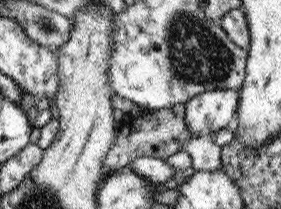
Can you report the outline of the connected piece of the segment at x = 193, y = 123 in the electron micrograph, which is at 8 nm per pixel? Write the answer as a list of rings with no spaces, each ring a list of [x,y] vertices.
[[[213,89],[192,97],[185,104],[185,122],[193,137],[210,137],[213,132],[233,126],[238,115],[239,95],[235,89]]]

